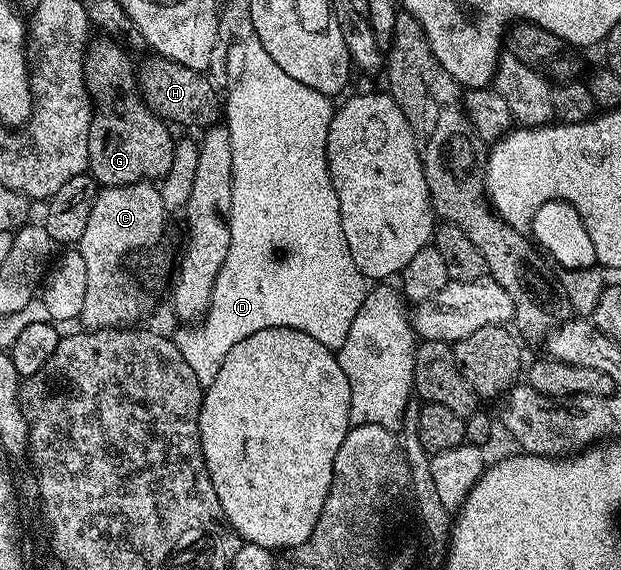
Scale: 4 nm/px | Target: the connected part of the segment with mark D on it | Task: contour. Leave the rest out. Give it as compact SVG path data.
M251 40L244 48L244 56L240 59L241 66L242 71L238 74L238 83L231 88L230 99L226 98L224 102L224 125L228 128L228 136L232 140L233 188L229 212L228 253L224 258L224 263L221 264L220 272L217 273L206 317L201 319L197 328L182 328L179 334L173 335L175 344L180 348L180 356L184 356L188 368L192 368L192 373L196 375L196 380L203 388L210 386L212 380L216 380L216 372L220 372L220 364L224 364L224 356L228 356L228 352L232 352L232 348L236 348L240 340L264 328L296 328L297 331L308 332L312 339L320 341L320 344L324 344L330 350L337 351L347 339L348 331L356 318L356 312L360 312L360 306L368 289L367 279L356 267L352 252L348 249L340 216L340 200L336 200L336 192L334 185L330 183L330 173L326 163L326 141L328 128L332 124L332 116L336 109L335 103L330 103L333 101L327 95L292 80L292 76L288 76L288 72L284 72L284 68L280 68L280 64L276 64L276 60L268 56L268 52L264 52L264 48L257 40Z

